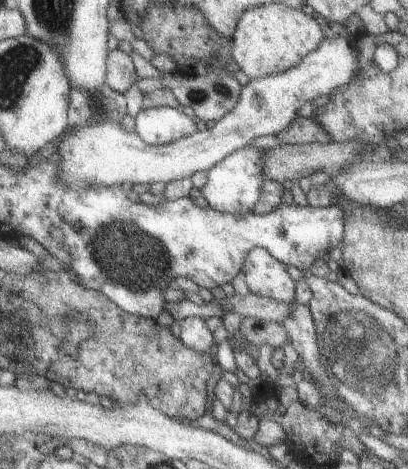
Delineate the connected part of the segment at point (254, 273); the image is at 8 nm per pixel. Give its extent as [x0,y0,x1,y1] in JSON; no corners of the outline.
[241,248,294,303]

